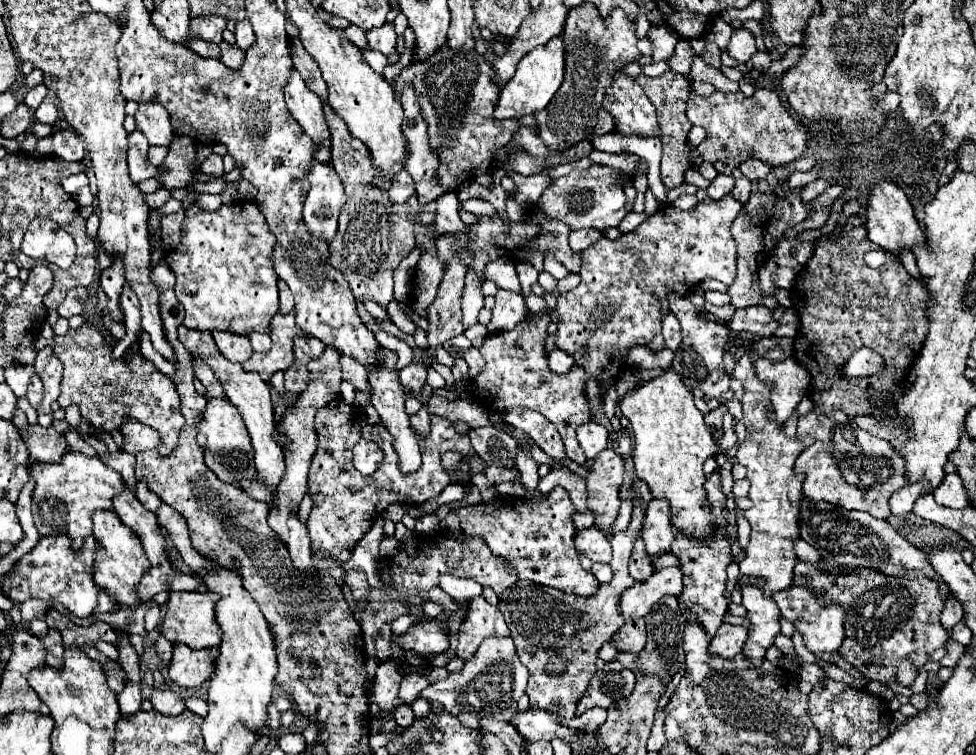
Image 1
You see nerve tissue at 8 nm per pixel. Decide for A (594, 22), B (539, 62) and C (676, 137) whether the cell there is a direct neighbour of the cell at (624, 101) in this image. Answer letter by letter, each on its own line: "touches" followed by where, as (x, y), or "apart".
A: touches (607, 88)
B: apart
C: touches (651, 104)

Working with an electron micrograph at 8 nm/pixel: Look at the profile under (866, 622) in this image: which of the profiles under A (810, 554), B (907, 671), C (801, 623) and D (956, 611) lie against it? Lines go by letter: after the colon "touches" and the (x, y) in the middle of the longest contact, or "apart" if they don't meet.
A: touches (806, 562)
B: touches (902, 659)
C: touches (828, 603)
D: touches (939, 617)

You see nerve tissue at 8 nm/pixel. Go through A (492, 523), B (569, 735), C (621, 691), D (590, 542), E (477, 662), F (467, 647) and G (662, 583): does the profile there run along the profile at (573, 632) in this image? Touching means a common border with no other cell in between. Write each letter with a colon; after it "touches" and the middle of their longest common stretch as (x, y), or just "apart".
A: touches (559, 588)
B: touches (541, 708)
C: touches (588, 688)
D: touches (610, 547)
E: touches (520, 661)
F: touches (504, 619)
G: touches (618, 601)

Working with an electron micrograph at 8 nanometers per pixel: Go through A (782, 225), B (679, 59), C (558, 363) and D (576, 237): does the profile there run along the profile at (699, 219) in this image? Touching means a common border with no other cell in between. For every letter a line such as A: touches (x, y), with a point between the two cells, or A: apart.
A: touches (735, 244)
B: apart
C: touches (568, 353)
D: touches (590, 244)

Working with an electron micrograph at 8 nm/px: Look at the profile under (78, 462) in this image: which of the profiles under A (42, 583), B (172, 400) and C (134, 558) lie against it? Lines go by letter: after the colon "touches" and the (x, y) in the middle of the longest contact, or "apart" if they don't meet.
A: touches (69, 540)
B: apart
C: touches (92, 516)

